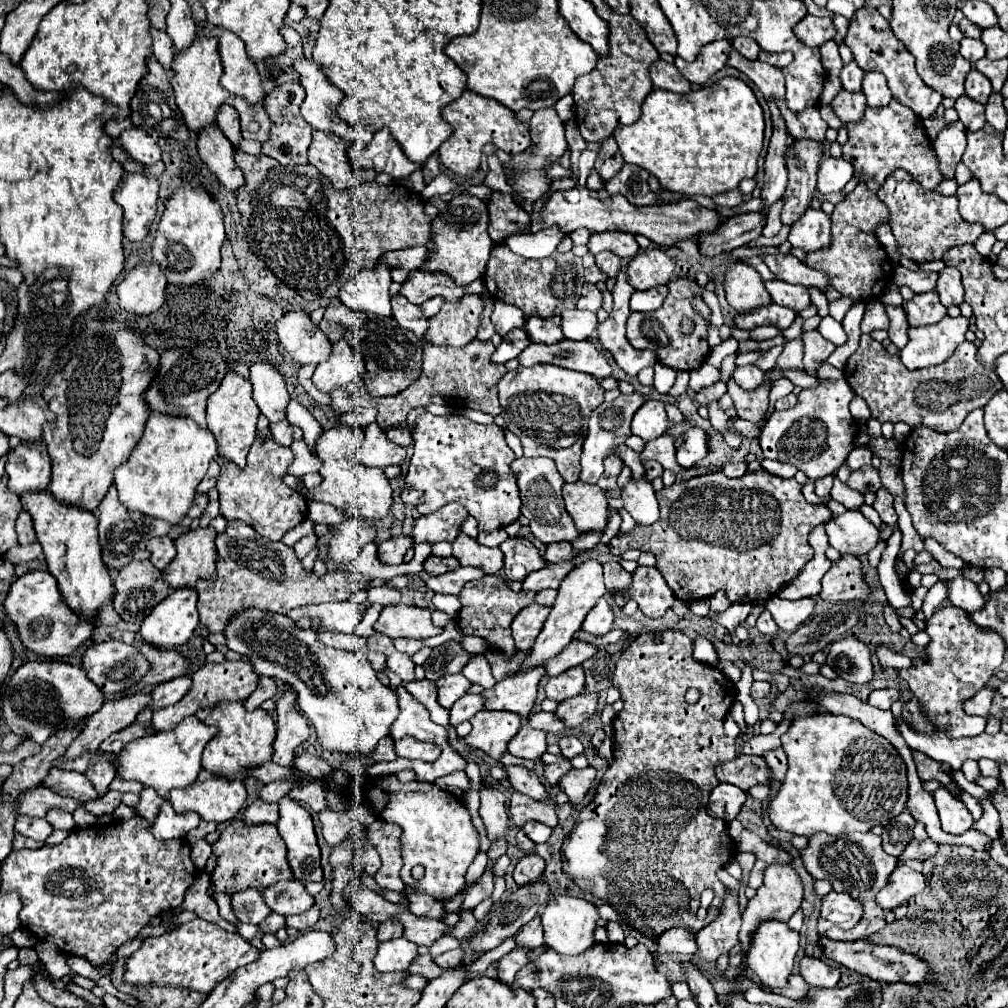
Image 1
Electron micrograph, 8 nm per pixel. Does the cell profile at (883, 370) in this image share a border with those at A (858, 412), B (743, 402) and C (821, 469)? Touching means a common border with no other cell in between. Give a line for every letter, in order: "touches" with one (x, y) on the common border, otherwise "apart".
A: touches (866, 403)
B: apart
C: touches (850, 385)

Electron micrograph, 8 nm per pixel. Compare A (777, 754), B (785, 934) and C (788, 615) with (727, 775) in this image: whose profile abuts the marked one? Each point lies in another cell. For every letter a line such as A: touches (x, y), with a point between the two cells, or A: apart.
A: touches (768, 766)
B: apart
C: apart

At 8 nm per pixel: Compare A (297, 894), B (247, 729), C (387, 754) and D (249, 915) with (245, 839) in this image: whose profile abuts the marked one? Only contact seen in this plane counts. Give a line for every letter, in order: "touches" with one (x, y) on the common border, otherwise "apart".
A: touches (276, 883)
B: apart
C: apart
D: touches (245, 890)

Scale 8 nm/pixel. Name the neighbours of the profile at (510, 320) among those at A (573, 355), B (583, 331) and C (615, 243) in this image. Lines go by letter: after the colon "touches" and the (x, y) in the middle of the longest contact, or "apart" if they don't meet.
A: apart
B: apart
C: apart

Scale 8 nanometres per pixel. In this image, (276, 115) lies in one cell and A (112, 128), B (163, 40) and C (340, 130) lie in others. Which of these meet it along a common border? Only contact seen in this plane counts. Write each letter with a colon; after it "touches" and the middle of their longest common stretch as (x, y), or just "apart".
A: apart
B: apart
C: touches (300, 107)

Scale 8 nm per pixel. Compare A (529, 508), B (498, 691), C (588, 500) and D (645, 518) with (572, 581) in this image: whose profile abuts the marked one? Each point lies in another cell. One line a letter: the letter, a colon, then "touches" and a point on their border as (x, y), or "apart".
A: apart
B: touches (531, 667)
C: apart
D: apart

